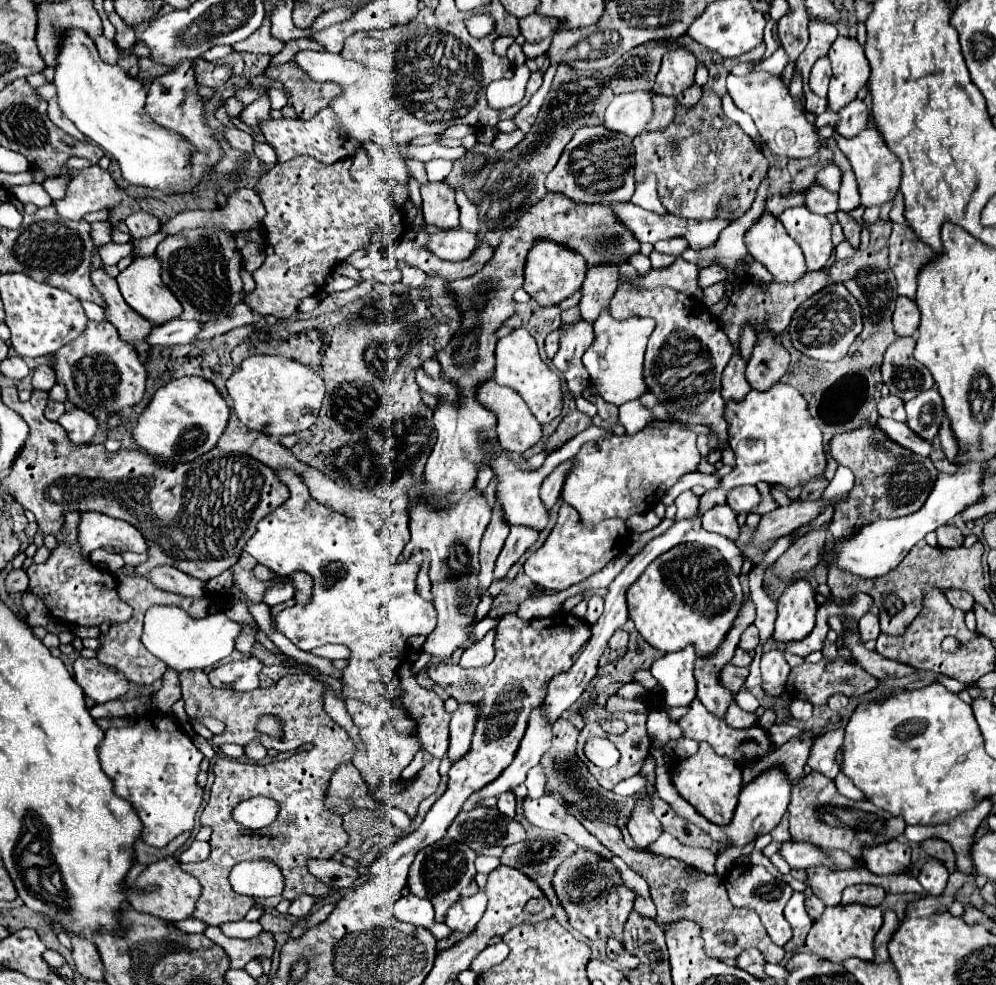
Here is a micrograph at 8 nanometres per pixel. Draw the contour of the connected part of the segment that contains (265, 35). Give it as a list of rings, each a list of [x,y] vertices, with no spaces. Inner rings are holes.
[[[265,17],[260,30],[256,30],[252,36],[232,46],[234,52],[254,52],[254,54],[270,54],[270,56],[278,54],[284,48],[284,42],[272,38],[270,26],[270,17]]]

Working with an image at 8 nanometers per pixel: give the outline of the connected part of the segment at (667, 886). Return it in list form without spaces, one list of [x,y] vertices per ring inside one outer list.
[[[568,810],[574,814],[590,834],[594,834],[608,850],[612,850],[616,856],[620,856],[628,868],[638,872],[650,886],[650,896],[656,906],[656,922],[660,924],[662,930],[668,930],[668,924],[674,924],[676,920],[692,920],[700,926],[700,938],[704,940],[704,952],[706,956],[712,956],[716,960],[728,960],[740,956],[740,952],[748,948],[758,948],[766,962],[778,964],[784,958],[784,948],[772,944],[770,936],[764,932],[764,926],[760,924],[760,918],[754,910],[748,908],[734,908],[728,900],[724,882],[714,876],[700,872],[676,858],[666,858],[658,856],[652,852],[636,852],[626,846],[622,832],[614,824],[606,824],[600,820],[588,820],[582,818],[578,810]]]

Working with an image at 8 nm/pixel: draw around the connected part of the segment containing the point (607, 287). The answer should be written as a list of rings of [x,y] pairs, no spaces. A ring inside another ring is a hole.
[[[596,264],[588,268],[586,280],[582,284],[580,314],[586,322],[598,318],[604,306],[608,306],[614,290],[618,288],[618,266],[616,264]]]

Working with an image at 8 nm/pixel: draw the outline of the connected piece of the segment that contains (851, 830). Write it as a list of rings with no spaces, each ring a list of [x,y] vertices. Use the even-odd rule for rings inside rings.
[[[810,772],[798,784],[794,784],[788,812],[790,812],[790,834],[794,840],[810,842],[822,848],[840,848],[860,860],[862,860],[860,854],[862,846],[894,840],[904,832],[906,826],[904,820],[892,816],[890,812],[884,812],[882,808],[876,808],[868,800],[856,802],[842,796],[836,790],[834,780],[818,772]]]

